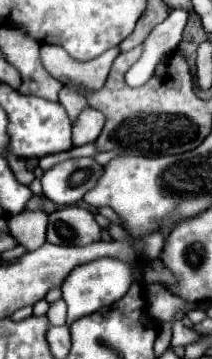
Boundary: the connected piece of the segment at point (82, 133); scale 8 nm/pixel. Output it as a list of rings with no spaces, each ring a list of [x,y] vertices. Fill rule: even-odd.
[[[85,108],[73,122],[73,146],[83,146],[97,140],[105,124],[105,116],[95,108]]]

